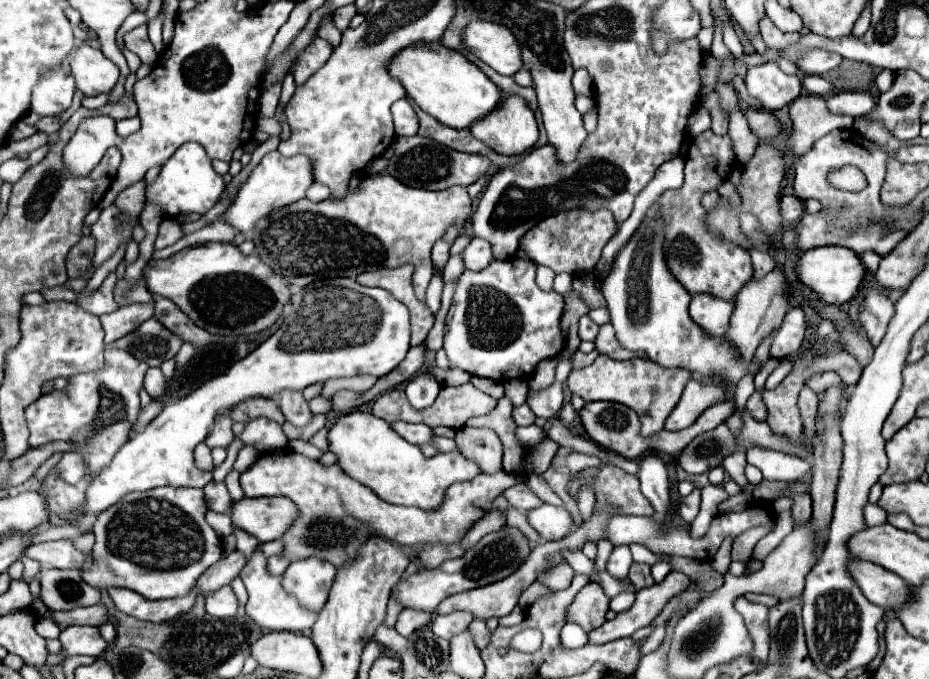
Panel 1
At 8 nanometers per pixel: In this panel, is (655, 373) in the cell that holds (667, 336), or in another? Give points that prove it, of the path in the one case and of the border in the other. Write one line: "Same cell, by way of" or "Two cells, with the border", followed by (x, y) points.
Two cells, with the border (644, 357), (658, 362), (665, 368), (689, 369), (694, 373), (695, 377)

